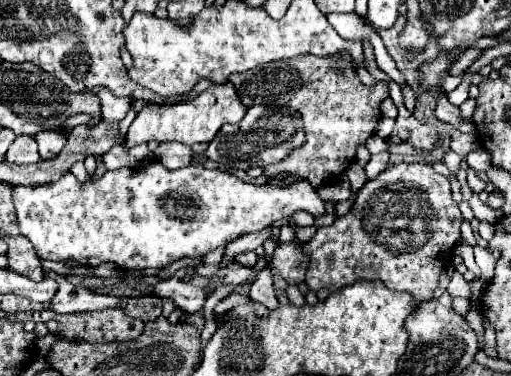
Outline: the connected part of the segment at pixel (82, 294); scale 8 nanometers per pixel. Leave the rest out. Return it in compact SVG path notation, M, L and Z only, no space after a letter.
M44 271L45 277L58 279L60 289L50 301L50 311L56 313L80 313L80 311L92 311L92 309L106 309L106 307L122 307L124 301L120 297L112 295L98 295L90 289L84 289L80 285L74 285L66 281L66 277L56 275L54 271Z

